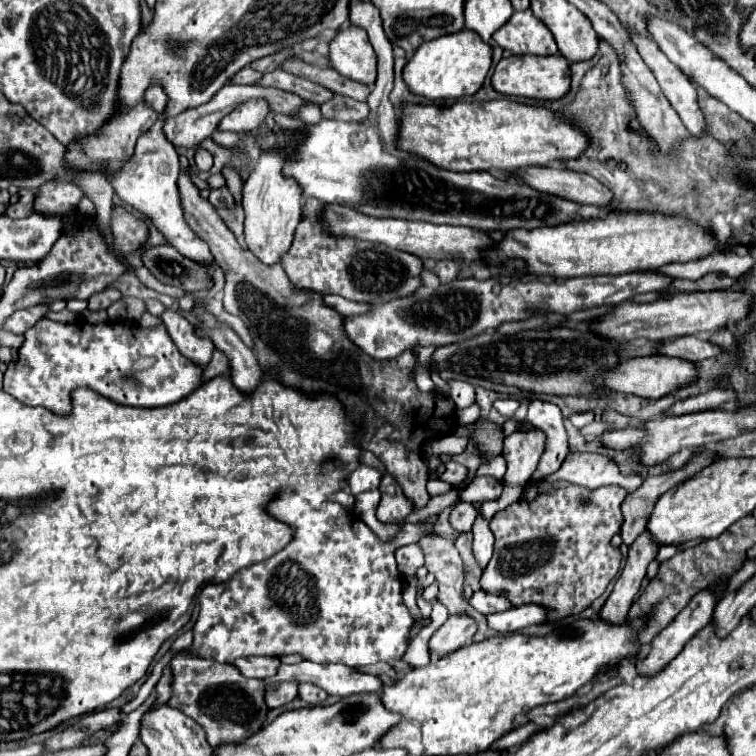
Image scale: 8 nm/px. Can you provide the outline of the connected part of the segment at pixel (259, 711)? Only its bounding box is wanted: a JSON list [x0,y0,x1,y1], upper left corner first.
[167,653,269,749]

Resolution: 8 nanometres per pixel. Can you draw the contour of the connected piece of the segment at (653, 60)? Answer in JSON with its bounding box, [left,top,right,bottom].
[633,35,705,135]

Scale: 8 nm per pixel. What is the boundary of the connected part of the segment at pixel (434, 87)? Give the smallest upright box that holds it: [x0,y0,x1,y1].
[403,29,491,99]

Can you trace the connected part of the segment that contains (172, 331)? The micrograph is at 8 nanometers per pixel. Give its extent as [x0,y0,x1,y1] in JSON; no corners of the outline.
[161,309,213,367]

